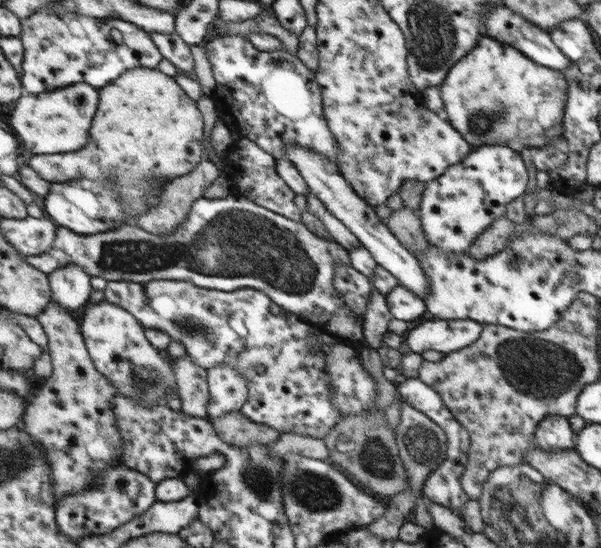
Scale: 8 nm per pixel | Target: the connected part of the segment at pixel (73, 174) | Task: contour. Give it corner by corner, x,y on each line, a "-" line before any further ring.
138,68
127,71
116,84
110,84
102,88
102,102
100,112
96,116
96,124
92,128
92,140
84,149
76,152
65,152
59,155
35,155
29,162
45,180
50,183
74,182
74,180
94,180
106,188
106,182
116,182
120,190
120,202
126,204
130,212
146,212
150,208
148,190
152,188
150,180
170,183
174,179
190,174
194,168
200,166
200,162
206,159
203,148
204,112
198,108
197,100
192,100
184,87
176,82
168,73
159,69

